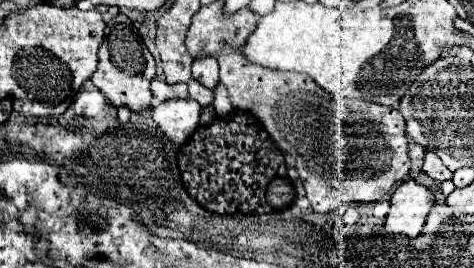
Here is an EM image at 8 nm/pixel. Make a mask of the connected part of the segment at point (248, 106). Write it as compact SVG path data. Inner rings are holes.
M231 46L223 48L223 52L217 56L217 62L221 68L221 82L229 92L233 108L255 116L275 146L283 154L291 154L295 158L295 168L303 182L305 196L315 212L331 214L345 204L379 202L397 182L409 174L411 162L407 156L409 140L405 134L405 120L395 106L379 106L365 100L339 100L327 90L319 88L309 76L277 72L251 64L239 50L235 52Z

